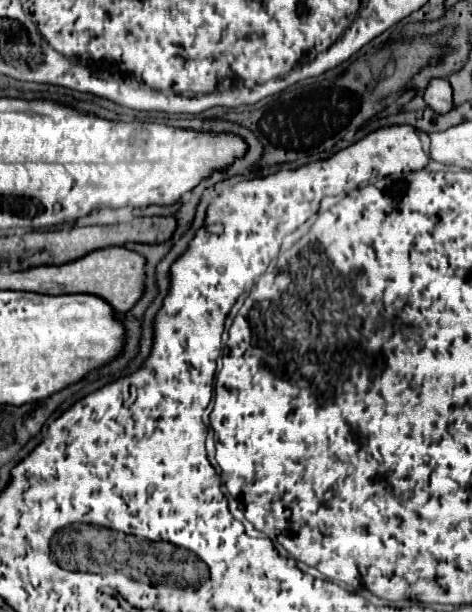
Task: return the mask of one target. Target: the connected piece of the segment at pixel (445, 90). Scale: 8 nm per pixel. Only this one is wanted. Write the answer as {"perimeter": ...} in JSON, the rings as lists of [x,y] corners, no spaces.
{"perimeter":[[[431,78],[427,90],[425,90],[425,102],[431,110],[445,114],[453,108],[453,96],[451,96],[451,84],[445,78]]]}

